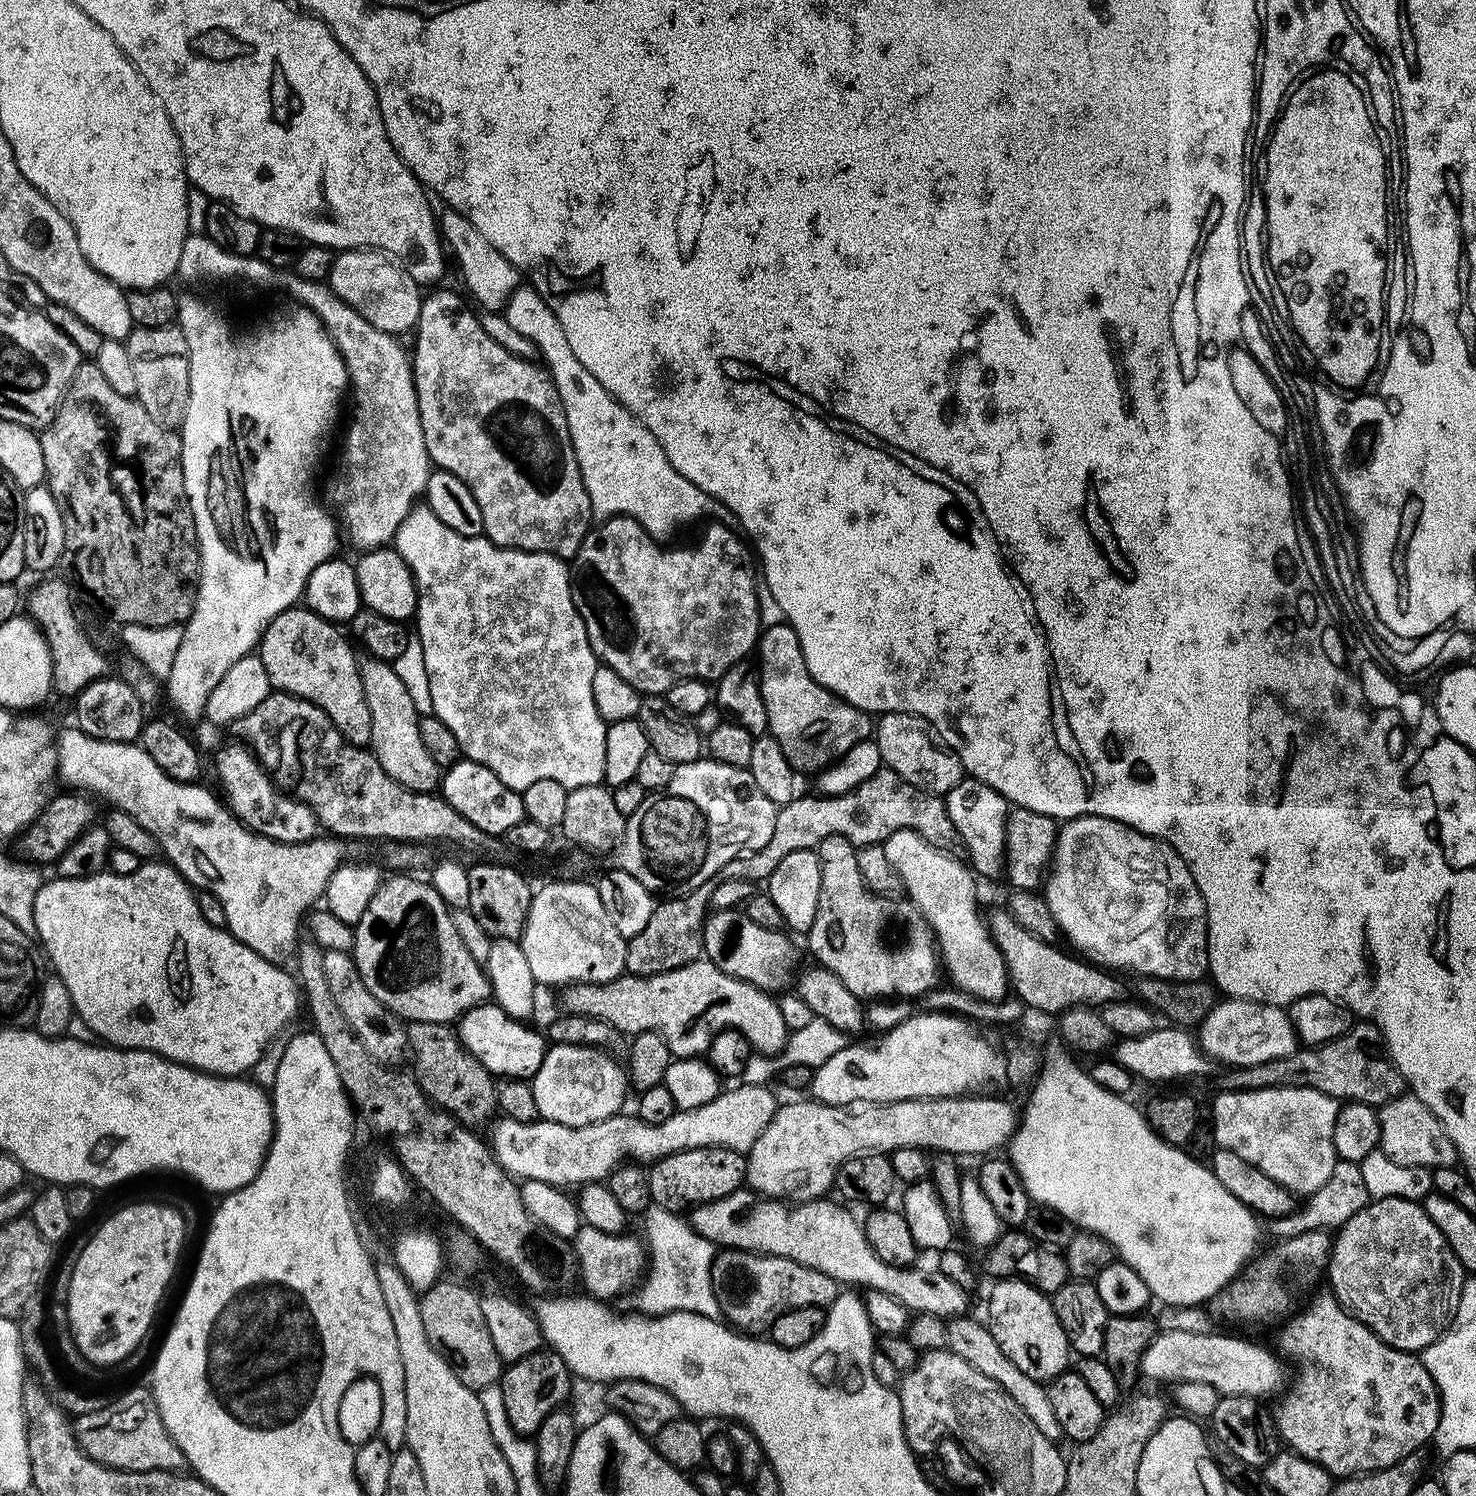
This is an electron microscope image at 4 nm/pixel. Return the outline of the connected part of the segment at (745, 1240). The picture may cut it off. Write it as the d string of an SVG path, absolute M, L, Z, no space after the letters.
M741 1186L735 1192L726 1194L709 1204L697 1204L690 1212L690 1223L694 1231L724 1250L737 1252L761 1252L764 1256L781 1256L790 1258L790 1262L798 1262L802 1266L810 1266L810 1270L822 1270L822 1274L830 1274L841 1285L856 1286L861 1284L861 1289L890 1294L902 1306L908 1308L912 1314L930 1314L943 1318L960 1318L965 1315L968 1308L969 1293L962 1290L955 1282L950 1282L946 1274L938 1270L932 1272L928 1268L913 1266L899 1268L890 1266L874 1254L870 1242L864 1233L863 1223L851 1212L851 1207L843 1203L835 1204L832 1198L813 1198L803 1202L785 1202L774 1200L770 1196L761 1196L747 1187Z

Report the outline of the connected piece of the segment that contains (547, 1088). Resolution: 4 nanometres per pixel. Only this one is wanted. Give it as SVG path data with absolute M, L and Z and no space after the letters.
M553 1043L544 1053L538 1074L530 1081L532 1104L537 1107L539 1119L577 1128L617 1115L630 1085L625 1069L615 1063L608 1052L593 1046Z

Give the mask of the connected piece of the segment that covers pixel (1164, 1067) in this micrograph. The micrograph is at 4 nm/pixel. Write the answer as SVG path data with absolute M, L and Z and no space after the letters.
M1179 1026L1153 1027L1139 1035L1121 1039L1115 1045L1116 1063L1123 1066L1133 1077L1144 1080L1188 1080L1191 1076L1204 1076L1214 1067L1213 1061L1204 1055L1197 1037Z

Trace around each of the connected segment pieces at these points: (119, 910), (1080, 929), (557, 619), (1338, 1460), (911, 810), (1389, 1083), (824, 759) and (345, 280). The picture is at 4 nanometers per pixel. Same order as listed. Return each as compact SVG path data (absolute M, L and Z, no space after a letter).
M144 862L144 863L141 863L141 866L140 866L140 868L139 868L139 869L138 869L138 870L137 870L137 872L136 872L136 873L132 873L132 874L130 874L130 875L129 875L129 876L117 876L117 875L116 875L116 873L115 873L115 872L113 872L113 871L111 871L111 870L105 870L105 871L103 871L103 872L100 872L100 873L99 873L99 874L97 874L97 876L87 876L87 877L86 877L86 878L78 878L78 879L77 879L77 880L66 880L66 879L63 879L63 878L52 878L52 881L50 881L50 879L49 879L49 880L48 880L48 881L47 881L47 882L44 882L44 883L43 883L43 884L42 884L42 885L41 885L41 887L40 887L40 889L39 889L39 890L38 890L38 892L37 892L37 897L36 897L36 898L34 898L34 902L33 902L33 929L34 929L34 932L35 932L35 935L36 935L36 936L37 936L37 937L38 937L38 940L39 940L39 943L40 943L40 944L41 944L41 945L42 945L42 948L43 948L43 951L44 951L44 952L45 952L45 953L46 953L46 956L47 956L47 959L48 959L48 960L49 960L49 961L50 961L50 964L51 964L51 960L50 960L50 959L52 959L52 964L53 964L53 966L54 966L54 967L56 967L56 968L53 968L53 969L54 969L54 972L55 972L55 975L57 975L57 976L59 976L59 978L60 978L60 981L61 981L61 982L62 982L62 983L63 983L63 984L64 984L64 985L65 985L65 986L66 986L66 990L70 990L70 998L71 998L71 999L72 999L72 1006L73 1006L73 1009L74 1009L74 1012L75 1012L75 1015L76 1015L76 1016L77 1016L77 1017L78 1017L78 1020L79 1020L79 1023L80 1023L80 1020L81 1020L81 1022L82 1022L82 1023L84 1023L84 1024L85 1024L85 1026L86 1026L86 1027L88 1027L88 1028L89 1028L89 1030L90 1030L90 1031L92 1031L92 1032L93 1032L93 1034L94 1034L94 1035L96 1035L96 1036L101 1036L101 1038L102 1038L102 1039L104 1039L104 1040L101 1040L101 1041L103 1041L103 1043L104 1043L104 1044L105 1044L105 1045L108 1045L108 1046L115 1046L115 1047L118 1047L118 1048L123 1048L123 1049L125 1049L125 1048L140 1048L140 1049L141 1049L141 1050L142 1050L142 1051L143 1051L143 1052L153 1052L153 1053L154 1053L154 1054L158 1054L158 1055L159 1055L159 1056L162 1056L162 1057L164 1057L164 1059L165 1059L165 1060L173 1060L173 1062L175 1062L175 1063L176 1063L176 1064L185 1064L185 1066L187 1066L187 1068L197 1068L197 1069L198 1069L198 1070L199 1070L199 1071L200 1071L200 1072L206 1072L206 1073L208 1073L208 1075L209 1075L209 1076L235 1076L235 1077L237 1077L237 1078L240 1078L240 1077L243 1077L243 1076L244 1076L244 1075L245 1075L245 1074L248 1074L248 1073L251 1073L251 1071L252 1071L252 1067L253 1067L253 1066L255 1066L255 1063L256 1063L256 1062L258 1062L258 1060L259 1060L259 1059L260 1059L260 1058L262 1058L262 1057L263 1057L263 1054L264 1054L264 1052L265 1052L265 1051L267 1051L267 1049L268 1049L268 1048L269 1048L269 1047L270 1047L270 1045L271 1045L271 1044L272 1044L272 1043L273 1043L273 1041L275 1041L275 1040L272 1040L272 1039L274 1039L274 1038L275 1038L275 1036L276 1036L276 1035L278 1035L278 1034L279 1034L279 1032L280 1032L280 1031L282 1031L282 1030L283 1030L283 1028L284 1028L284 1027L286 1027L286 1026L287 1026L287 1024L288 1024L288 1023L290 1023L290 1022L291 1022L291 1020L292 1020L292 1019L294 1019L294 1018L295 1018L295 1016L296 1016L296 1015L298 1015L298 1014L299 1014L299 1012L300 1012L300 1015L301 1015L301 1012L302 1012L302 989L301 989L301 987L300 987L300 985L299 985L299 983L298 983L298 981L297 981L297 979L296 979L296 977L295 977L295 975L293 975L293 973L292 973L292 972L291 972L291 971L289 971L289 969L288 969L288 972L287 972L287 970L286 970L286 969L287 969L287 967L284 967L284 966L281 966L281 965L278 965L278 964L271 964L271 962L269 962L269 960L267 960L267 959L266 959L266 958L262 958L262 954L254 954L254 950L250 950L250 946L246 946L246 945L245 945L245 944L243 944L243 943L242 943L242 942L238 942L238 941L237 941L237 940L236 940L236 939L234 939L234 938L233 938L233 936L232 936L232 935L231 935L231 934L230 934L230 933L228 933L228 932L227 932L227 930L225 930L225 929L223 929L223 928L215 928L215 927L214 927L214 926L212 926L212 925L211 925L211 924L209 924L209 923L208 923L208 922L206 922L206 920L205 920L205 919L204 919L204 918L203 918L203 916L202 916L202 914L200 914L200 913L199 913L199 906L198 906L198 902L197 902L197 901L196 901L196 897L197 897L197 893L196 893L196 892L195 892L195 891L194 891L194 889L193 889L193 887L192 887L192 885L191 885L191 884L189 884L189 883L188 883L188 881L187 881L187 880L185 880L185 879L184 879L184 877L183 877L183 876L181 876L181 875L180 875L180 873L179 873L179 872L177 872L177 871L176 871L176 869L175 869L175 868L173 868L173 867L172 867L172 865L171 865L171 864L169 864L169 863L167 863L167 862L161 862L161 864L156 864L156 863L160 863L160 862Z
M1079 816L1073 820L1065 820L1060 824L1060 833L1056 836L1056 854L1043 885L1042 895L1050 906L1050 914L1054 914L1054 922L1060 927L1060 936L1068 939L1074 947L1080 948L1079 955L1097 966L1113 964L1116 968L1132 967L1136 972L1144 972L1140 974L1145 977L1177 982L1198 980L1208 972L1208 915L1204 899L1186 862L1164 840L1149 838L1141 834L1137 828L1127 828L1116 820L1101 816Z
M424 502L417 503L397 528L394 547L406 562L406 566L412 568L412 577L416 579L414 632L422 642L422 658L426 658L432 710L439 720L450 726L450 734L458 738L461 753L467 759L494 770L494 774L498 774L498 778L502 778L506 786L521 794L526 790L526 786L530 786L530 782L538 782L542 778L562 782L566 789L600 784L606 770L606 724L594 706L593 680L598 661L590 646L586 626L574 606L569 565L545 552L520 552L516 548L499 548L484 536L458 534L450 530L450 526L446 526L446 522L442 522L438 514L431 512Z
M1325 1290L1302 1308L1279 1325L1280 1333L1276 1336L1279 1355L1292 1359L1297 1368L1292 1389L1290 1384L1279 1397L1280 1405L1274 1408L1281 1441L1302 1458L1310 1458L1310 1462L1325 1468L1334 1478L1377 1472L1394 1466L1411 1452L1421 1451L1424 1443L1427 1445L1433 1439L1440 1414L1440 1393L1423 1359L1382 1342L1331 1291Z
M881 767L879 772L866 778L866 782L841 796L811 795L800 794L789 804L779 805L770 842L766 842L766 846L762 846L757 852L726 862L726 866L722 866L718 873L719 879L766 882L770 874L774 874L774 866L778 866L778 862L782 862L786 854L794 854L794 850L806 850L810 847L810 842L818 842L827 836L841 836L851 844L863 846L883 844L890 838L890 834L898 830L910 830L930 842L930 846L943 852L956 854L963 849L962 838L958 830L954 830L954 822L950 822L944 796L923 792L888 768Z
M1356 1022L1353 1023L1346 1034L1342 1034L1325 1044L1297 1047L1296 1052L1286 1058L1274 1058L1270 1062L1262 1062L1245 1068L1229 1067L1217 1078L1217 1089L1220 1092L1249 1092L1250 1090L1262 1090L1263 1088L1313 1088L1318 1090L1321 1096L1331 1096L1337 1102L1383 1106L1392 1097L1401 1095L1405 1091L1406 1085L1404 1077L1400 1075L1396 1065L1382 1052L1380 1056L1379 1050L1372 1044L1383 1045L1384 1035L1371 1022Z
M788 623L767 625L760 633L759 652L758 675L762 702L766 702L768 732L778 742L778 746L782 746L782 754L786 754L786 762L790 762L790 766L797 773L819 773L828 765L835 764L841 756L845 756L860 740L867 740L873 735L874 720L869 713L860 711L859 708L835 696L830 690L826 690L818 682L814 682L810 670L806 670L806 658L802 654L798 634L794 634L794 630Z
M350 248L336 257L326 283L334 294L352 306L371 326L391 334L411 333L420 316L421 285L415 284L410 274L393 257L367 248Z

